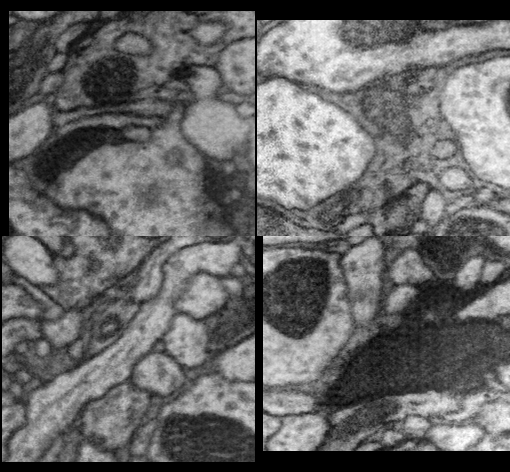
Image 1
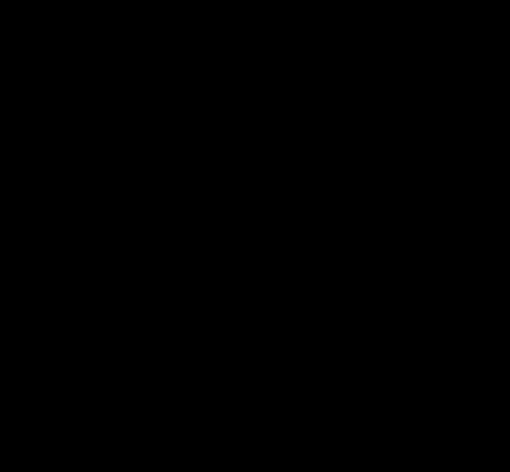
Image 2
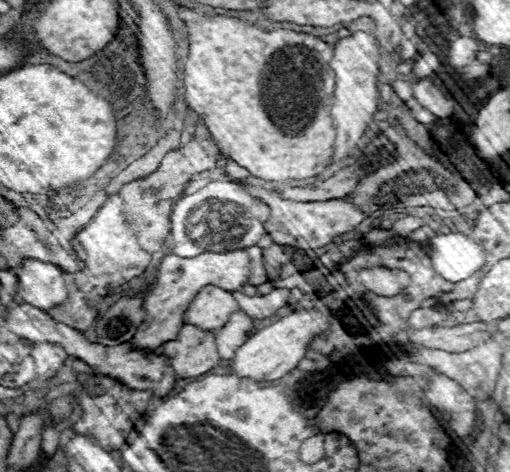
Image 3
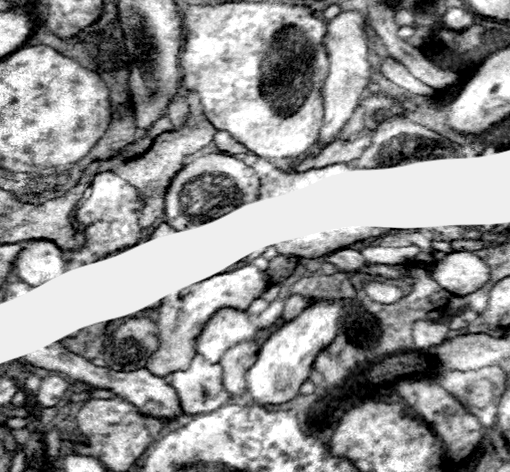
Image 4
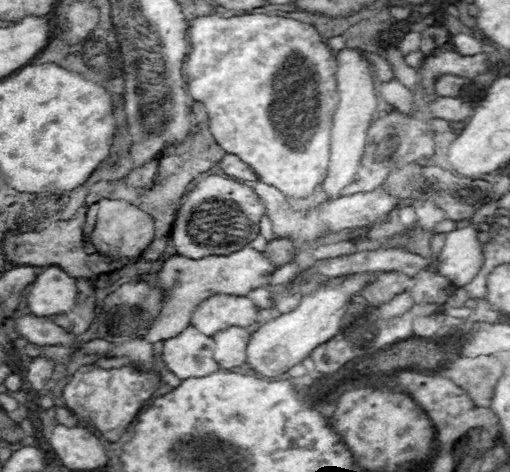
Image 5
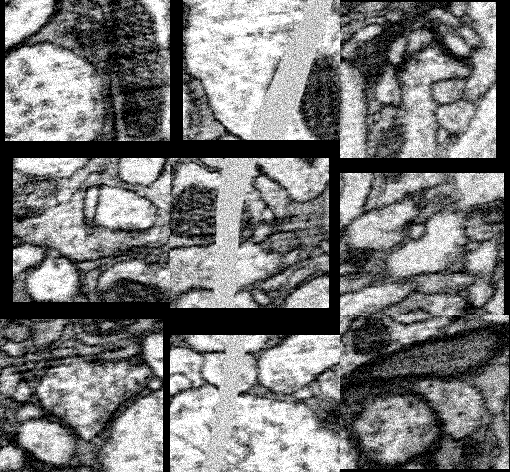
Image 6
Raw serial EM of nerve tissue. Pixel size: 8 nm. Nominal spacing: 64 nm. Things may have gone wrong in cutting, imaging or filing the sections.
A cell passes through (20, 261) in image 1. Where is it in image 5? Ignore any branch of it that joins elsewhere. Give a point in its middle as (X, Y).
(53, 292)

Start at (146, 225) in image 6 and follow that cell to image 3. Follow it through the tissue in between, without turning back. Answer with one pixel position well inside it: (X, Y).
(114, 256)

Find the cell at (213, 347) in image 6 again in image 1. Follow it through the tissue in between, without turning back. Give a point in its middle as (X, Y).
(203, 295)

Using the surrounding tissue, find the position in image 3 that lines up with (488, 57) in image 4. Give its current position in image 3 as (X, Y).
(496, 85)

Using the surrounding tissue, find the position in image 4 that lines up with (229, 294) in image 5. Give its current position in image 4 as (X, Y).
(234, 312)

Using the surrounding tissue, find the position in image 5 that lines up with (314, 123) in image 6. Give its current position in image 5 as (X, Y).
(285, 136)

